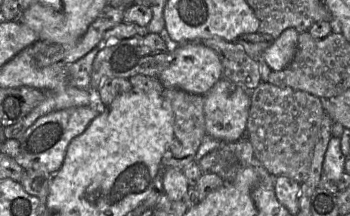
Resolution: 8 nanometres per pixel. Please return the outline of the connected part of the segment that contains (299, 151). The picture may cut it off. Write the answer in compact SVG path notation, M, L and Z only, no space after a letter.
M261 82L250 95L246 136L255 157L270 174L303 183L309 175L325 114L321 99L305 91L278 87L268 82Z

